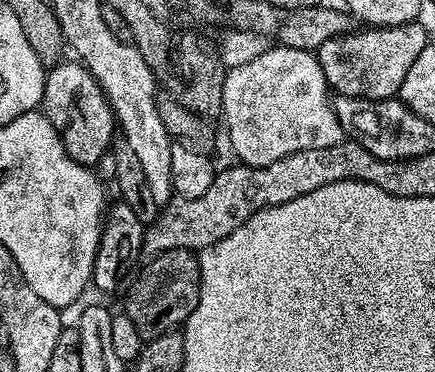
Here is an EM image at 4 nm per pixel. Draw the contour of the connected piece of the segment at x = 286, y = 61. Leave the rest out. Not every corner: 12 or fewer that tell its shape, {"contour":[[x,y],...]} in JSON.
{"contour":[[310,51],[225,74],[236,160],[258,169],[343,140]]}

